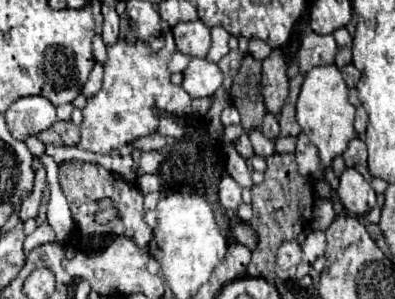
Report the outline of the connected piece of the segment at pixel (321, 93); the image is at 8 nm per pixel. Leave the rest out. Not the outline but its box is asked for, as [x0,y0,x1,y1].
[296,64,356,168]

